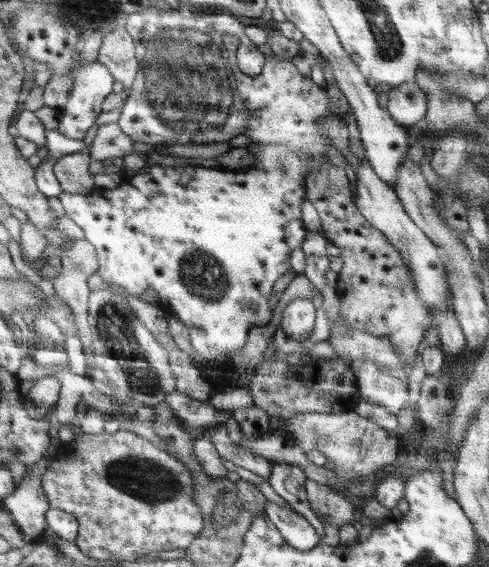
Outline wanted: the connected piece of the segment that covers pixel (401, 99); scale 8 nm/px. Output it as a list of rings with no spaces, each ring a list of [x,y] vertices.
[[[406,82],[394,86],[388,92],[386,111],[396,125],[409,129],[426,116],[426,95],[416,83]]]

